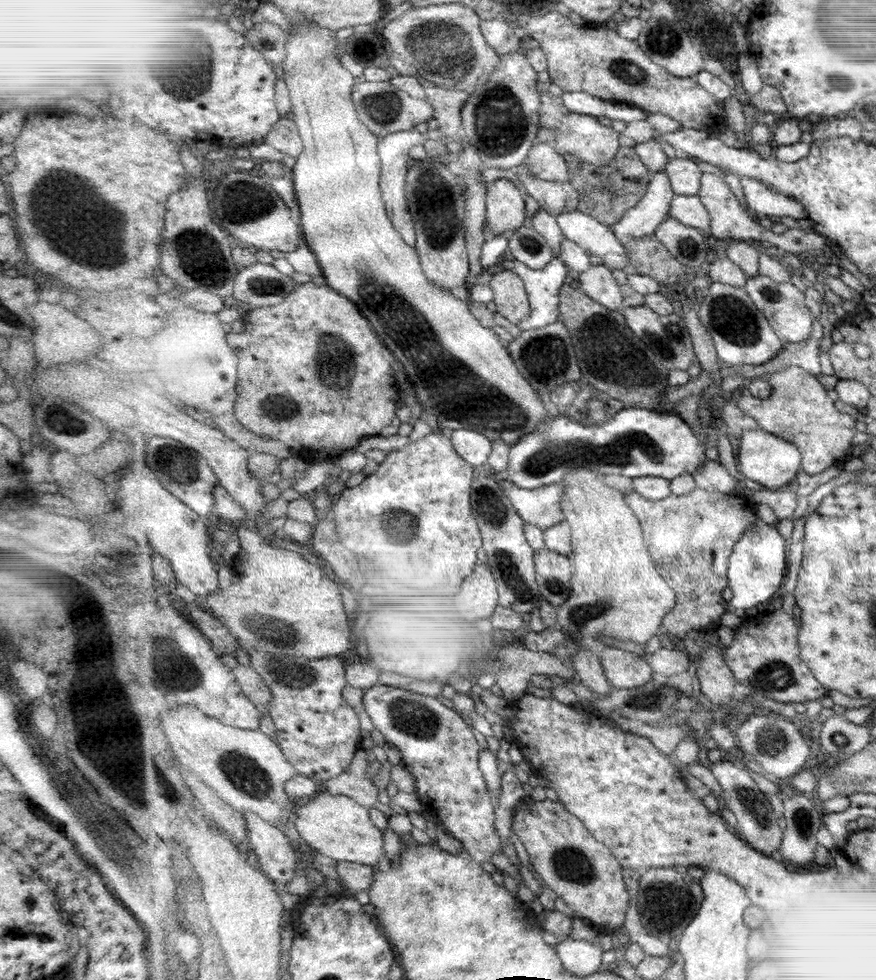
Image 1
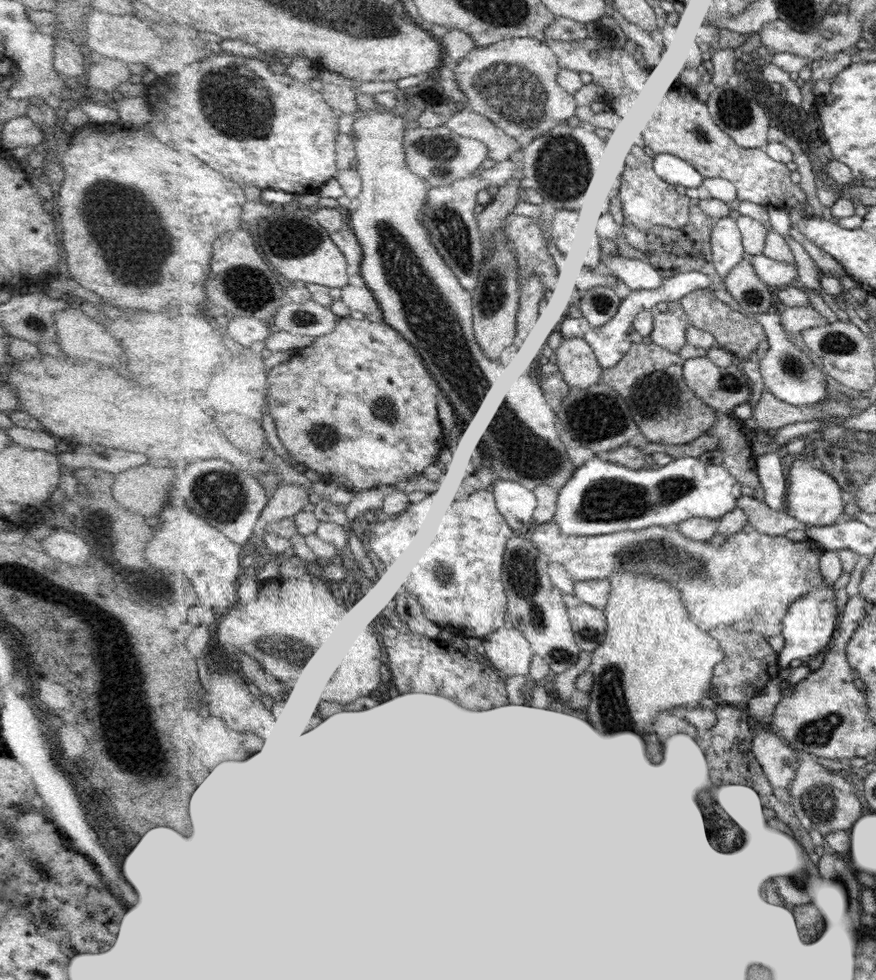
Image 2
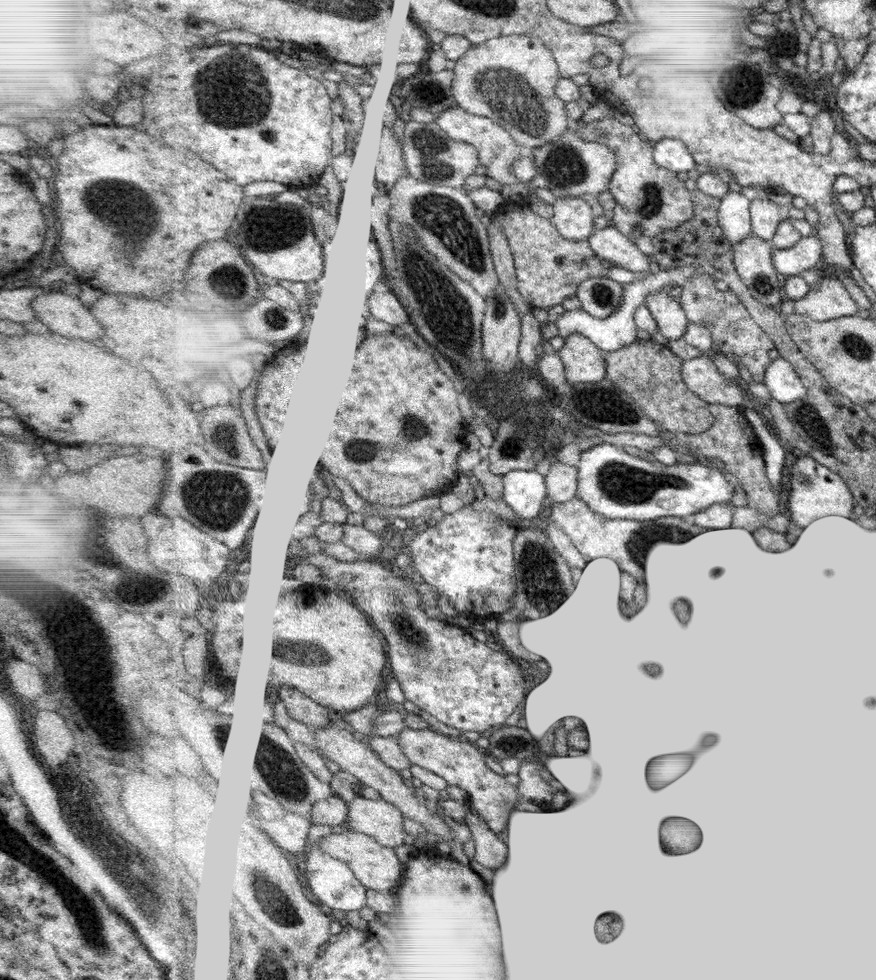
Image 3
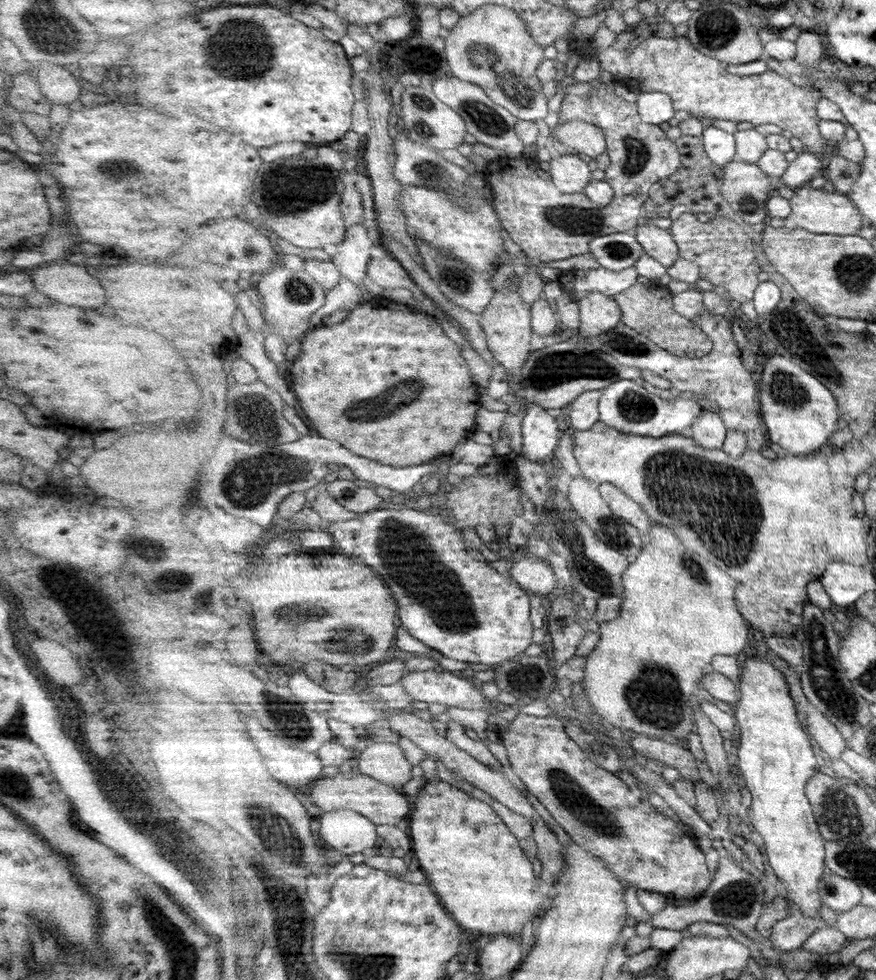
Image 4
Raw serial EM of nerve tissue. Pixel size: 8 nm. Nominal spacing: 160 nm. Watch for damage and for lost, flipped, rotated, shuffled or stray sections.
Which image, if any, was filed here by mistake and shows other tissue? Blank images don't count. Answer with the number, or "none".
none

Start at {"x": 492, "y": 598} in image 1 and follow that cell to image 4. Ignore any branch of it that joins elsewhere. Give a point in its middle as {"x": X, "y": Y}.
{"x": 536, "y": 575}

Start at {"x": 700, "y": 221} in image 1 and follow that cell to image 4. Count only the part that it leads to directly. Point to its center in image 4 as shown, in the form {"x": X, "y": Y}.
{"x": 805, "y": 168}

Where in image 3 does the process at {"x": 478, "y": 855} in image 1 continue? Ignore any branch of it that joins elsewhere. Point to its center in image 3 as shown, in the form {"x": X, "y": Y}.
{"x": 456, "y": 762}

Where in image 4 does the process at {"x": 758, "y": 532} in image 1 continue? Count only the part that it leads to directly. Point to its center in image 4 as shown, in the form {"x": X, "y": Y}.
{"x": 845, "y": 584}

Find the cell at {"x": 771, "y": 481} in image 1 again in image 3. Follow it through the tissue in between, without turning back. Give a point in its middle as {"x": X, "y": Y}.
{"x": 820, "y": 500}

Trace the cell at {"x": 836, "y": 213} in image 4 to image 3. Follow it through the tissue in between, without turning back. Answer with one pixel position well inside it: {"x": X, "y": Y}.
{"x": 829, "y": 300}

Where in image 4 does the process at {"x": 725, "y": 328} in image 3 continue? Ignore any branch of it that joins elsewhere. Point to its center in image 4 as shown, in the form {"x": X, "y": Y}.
{"x": 726, "y": 256}

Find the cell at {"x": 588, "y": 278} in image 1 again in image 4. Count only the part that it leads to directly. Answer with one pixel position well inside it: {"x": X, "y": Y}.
{"x": 659, "y": 242}

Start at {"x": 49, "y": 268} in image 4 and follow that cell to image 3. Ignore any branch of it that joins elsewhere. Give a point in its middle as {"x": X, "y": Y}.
{"x": 65, "y": 314}

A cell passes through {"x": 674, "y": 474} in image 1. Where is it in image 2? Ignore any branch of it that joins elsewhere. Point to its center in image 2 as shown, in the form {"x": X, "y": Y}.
{"x": 599, "y": 499}

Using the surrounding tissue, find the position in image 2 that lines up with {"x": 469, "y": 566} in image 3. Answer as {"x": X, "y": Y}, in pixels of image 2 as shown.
{"x": 451, "y": 575}

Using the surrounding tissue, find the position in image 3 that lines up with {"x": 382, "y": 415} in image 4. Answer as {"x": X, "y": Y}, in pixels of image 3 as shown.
{"x": 383, "y": 457}

